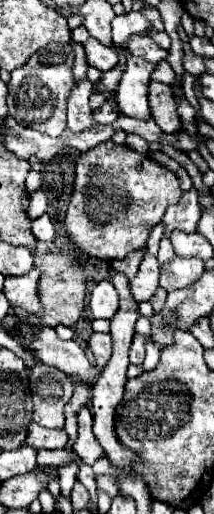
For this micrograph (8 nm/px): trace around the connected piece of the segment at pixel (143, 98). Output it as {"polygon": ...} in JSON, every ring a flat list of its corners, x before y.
{"polygon":[[128,57,126,71,122,73,116,101,120,111,126,117,150,119,150,105,148,105,148,85,150,73,158,67,158,63,144,61,142,57]]}

